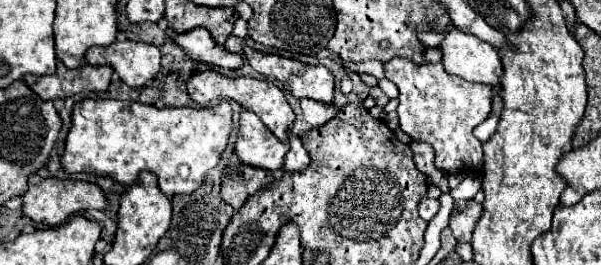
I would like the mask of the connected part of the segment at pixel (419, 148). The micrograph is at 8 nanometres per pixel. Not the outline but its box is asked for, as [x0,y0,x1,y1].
[409,141,449,189]

